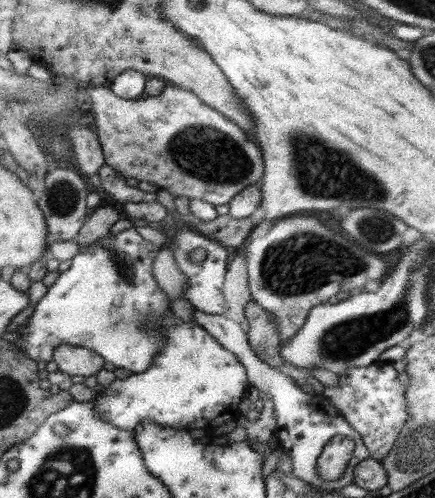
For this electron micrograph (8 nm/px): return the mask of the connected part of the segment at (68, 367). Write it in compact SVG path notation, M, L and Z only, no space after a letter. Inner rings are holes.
M61 345L54 350L58 369L74 376L92 376L104 369L105 361L96 352L78 346Z

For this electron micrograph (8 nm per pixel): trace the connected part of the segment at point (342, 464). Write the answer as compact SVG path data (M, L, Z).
M336 435L323 448L316 462L316 472L324 480L338 480L345 472L353 456L355 442L352 439Z

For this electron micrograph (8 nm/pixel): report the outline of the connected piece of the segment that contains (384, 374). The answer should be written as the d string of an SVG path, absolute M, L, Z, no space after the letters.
M373 363L370 366L348 369L344 374L338 374L339 386L324 388L323 396L341 412L348 424L360 434L363 443L369 450L369 459L378 463L384 462L384 458L390 454L389 450L394 446L400 429L409 419L406 405L406 386L400 383L397 376L398 372L394 370L392 364Z

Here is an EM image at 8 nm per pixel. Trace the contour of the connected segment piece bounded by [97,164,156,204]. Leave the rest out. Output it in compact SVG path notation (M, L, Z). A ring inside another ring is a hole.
M104 165L97 172L101 180L101 187L121 203L142 203L156 201L156 192L150 193L130 186L125 177L111 166Z

